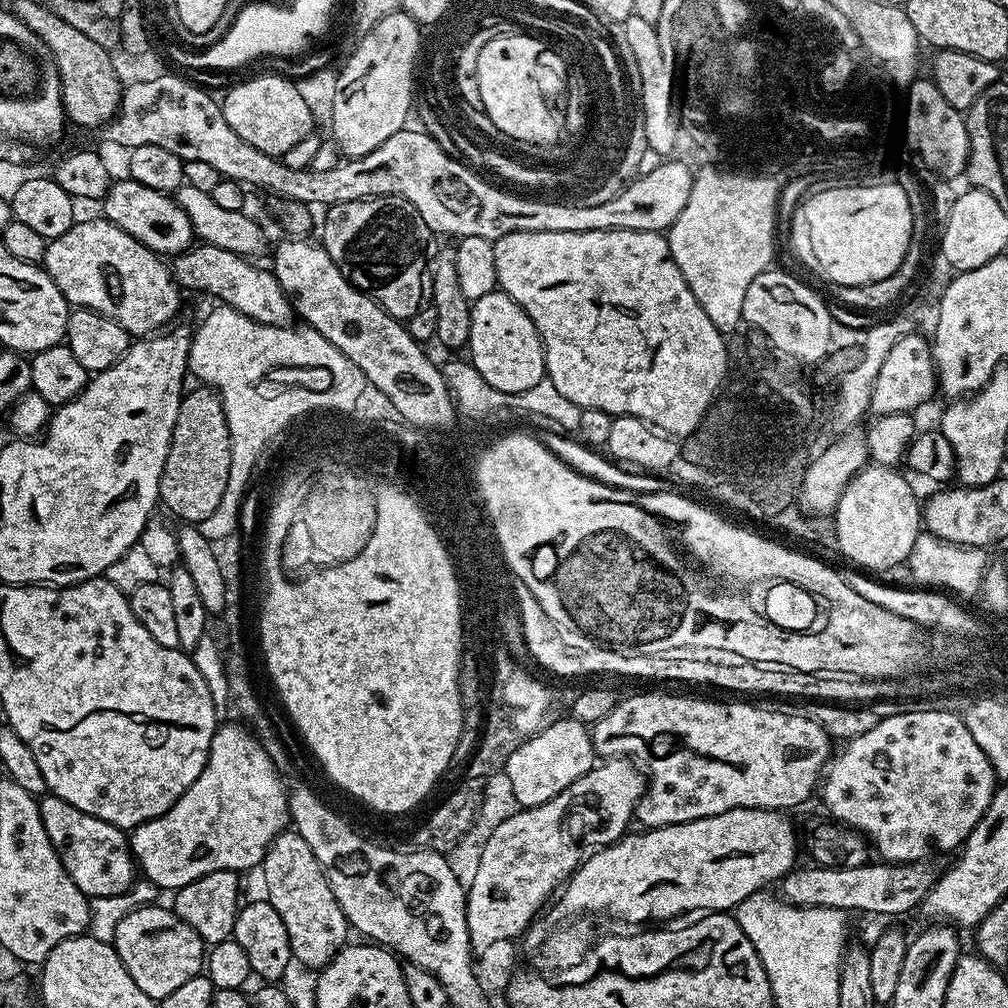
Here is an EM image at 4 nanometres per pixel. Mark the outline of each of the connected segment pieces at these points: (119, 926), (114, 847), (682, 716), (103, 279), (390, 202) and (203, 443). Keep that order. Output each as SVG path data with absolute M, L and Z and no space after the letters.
M171 907L136 908L126 913L116 924L114 947L122 966L130 970L130 978L138 982L138 990L157 1002L190 982L190 978L201 975L206 964L204 939L186 926Z
M51 794L39 797L39 802L42 826L46 826L46 838L50 838L54 850L60 855L62 866L66 874L70 874L74 886L78 886L78 890L82 890L82 894L89 898L122 895L132 884L132 868L134 872L134 857L125 829L114 826L110 822L102 822L102 818L94 818L78 810L78 806L70 806L70 802Z
M640 692L637 696L621 699L597 724L591 725L592 745L596 747L596 755L600 758L627 758L642 769L646 777L644 797L636 803L637 821L641 820L645 829L665 828L671 824L690 822L698 818L710 818L714 814L722 814L735 808L774 808L777 810L792 810L799 804L804 804L818 788L818 781L825 771L830 757L833 755L834 740L816 721L803 714L795 716L792 712L775 712L772 708L759 708L756 704L723 704L720 700L699 700L696 696L671 696L668 692Z
M103 218L84 220L72 225L66 234L57 240L47 241L42 267L65 295L69 304L76 308L89 308L91 312L101 312L118 326L128 331L129 337L143 338L167 329L173 323L180 308L182 289L175 280L169 265L157 253L151 252L142 242L138 242L126 230L114 226Z
M371 196L365 200L351 200L333 204L324 216L322 247L335 264L341 268L355 288L367 292L376 303L401 322L419 312L426 300L426 253L430 233L422 222L418 210L408 200L397 196Z
M196 386L180 398L178 418L170 438L164 469L160 475L159 503L177 516L177 521L198 525L218 507L226 491L231 466L231 438L223 402L216 389Z

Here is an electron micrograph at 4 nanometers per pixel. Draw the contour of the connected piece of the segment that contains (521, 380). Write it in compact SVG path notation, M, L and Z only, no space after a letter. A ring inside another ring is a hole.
M495 291L471 301L470 334L466 345L470 363L494 390L525 392L545 379L544 343L534 322L505 292Z

